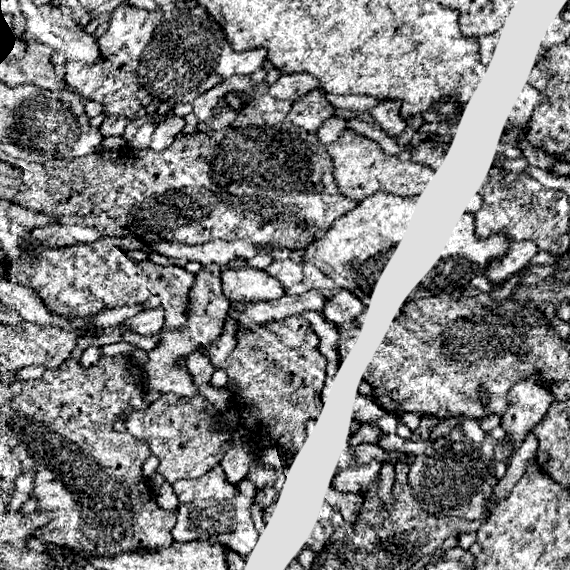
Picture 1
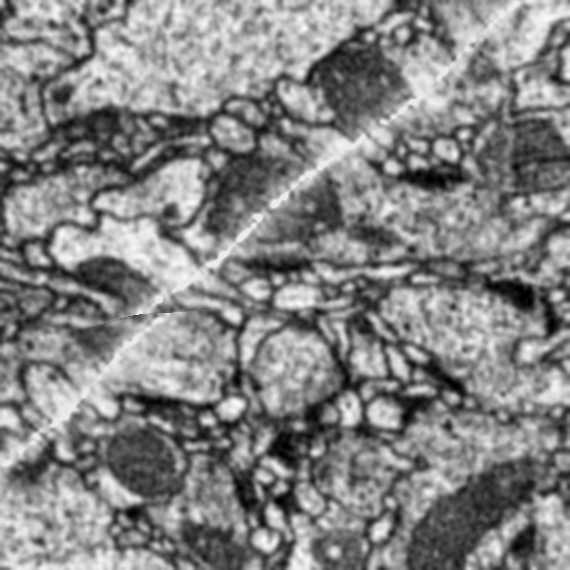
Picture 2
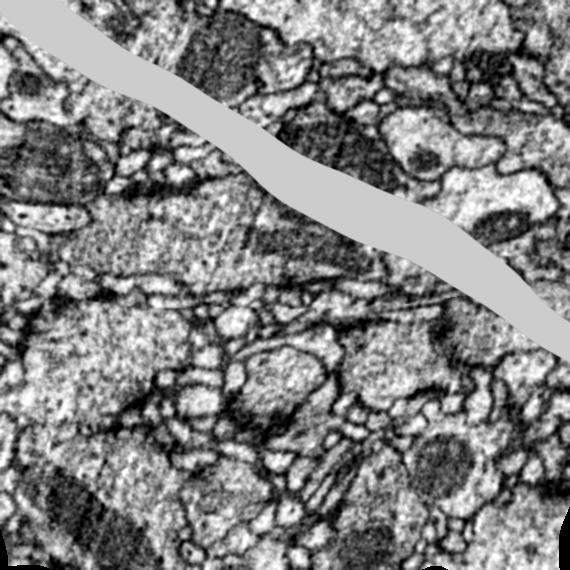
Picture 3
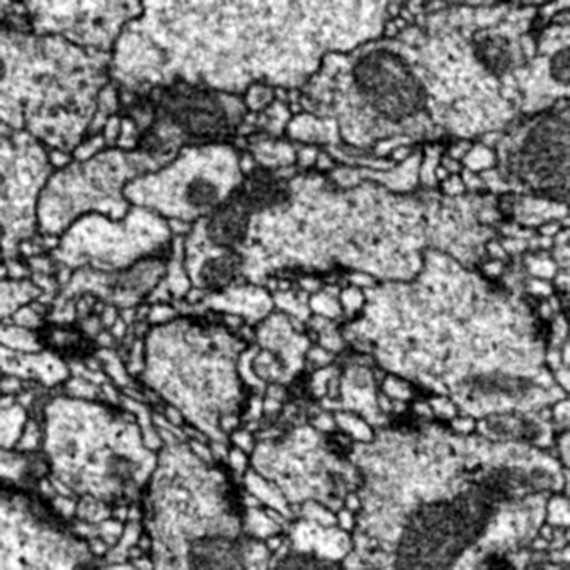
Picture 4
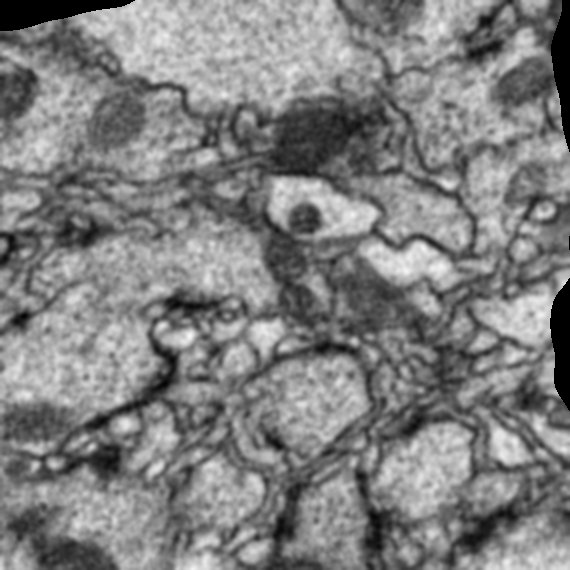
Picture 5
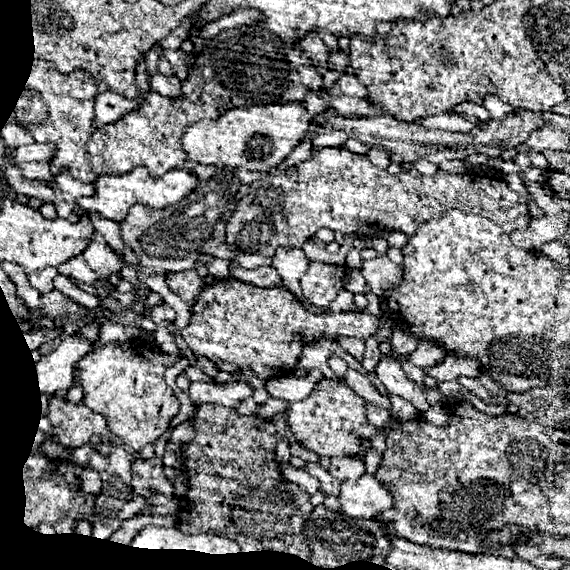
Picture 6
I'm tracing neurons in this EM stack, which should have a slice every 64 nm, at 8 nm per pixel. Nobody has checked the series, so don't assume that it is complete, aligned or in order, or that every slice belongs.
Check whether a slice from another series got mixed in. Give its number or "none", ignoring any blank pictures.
none

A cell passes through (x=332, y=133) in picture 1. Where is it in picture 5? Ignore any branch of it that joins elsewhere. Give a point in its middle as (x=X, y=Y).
(x=231, y=189)

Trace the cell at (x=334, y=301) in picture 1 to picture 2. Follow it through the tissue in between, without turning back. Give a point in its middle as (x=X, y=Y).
(x=232, y=316)

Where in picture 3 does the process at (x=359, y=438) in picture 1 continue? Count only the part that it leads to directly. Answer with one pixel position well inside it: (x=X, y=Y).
(x=338, y=450)

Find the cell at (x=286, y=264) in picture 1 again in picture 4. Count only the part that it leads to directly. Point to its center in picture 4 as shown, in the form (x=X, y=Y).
(x=255, y=303)

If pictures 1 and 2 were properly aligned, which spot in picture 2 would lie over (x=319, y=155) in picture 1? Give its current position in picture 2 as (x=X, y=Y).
(x=214, y=183)

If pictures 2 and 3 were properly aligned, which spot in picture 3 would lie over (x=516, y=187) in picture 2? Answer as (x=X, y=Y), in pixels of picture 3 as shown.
(x=69, y=199)

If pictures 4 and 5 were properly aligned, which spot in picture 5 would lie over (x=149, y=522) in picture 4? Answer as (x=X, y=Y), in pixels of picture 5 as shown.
(x=372, y=548)

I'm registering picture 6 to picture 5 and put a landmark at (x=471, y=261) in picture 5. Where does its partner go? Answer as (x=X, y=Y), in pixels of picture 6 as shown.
(x=87, y=189)

